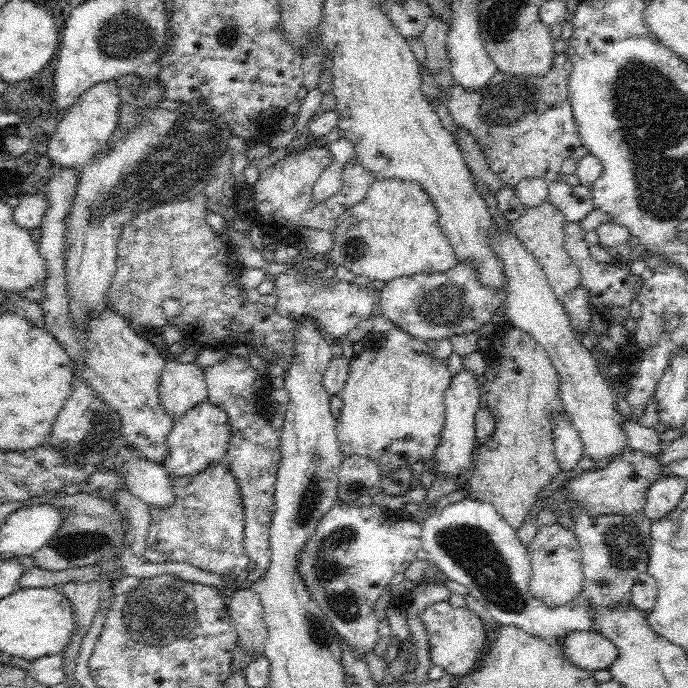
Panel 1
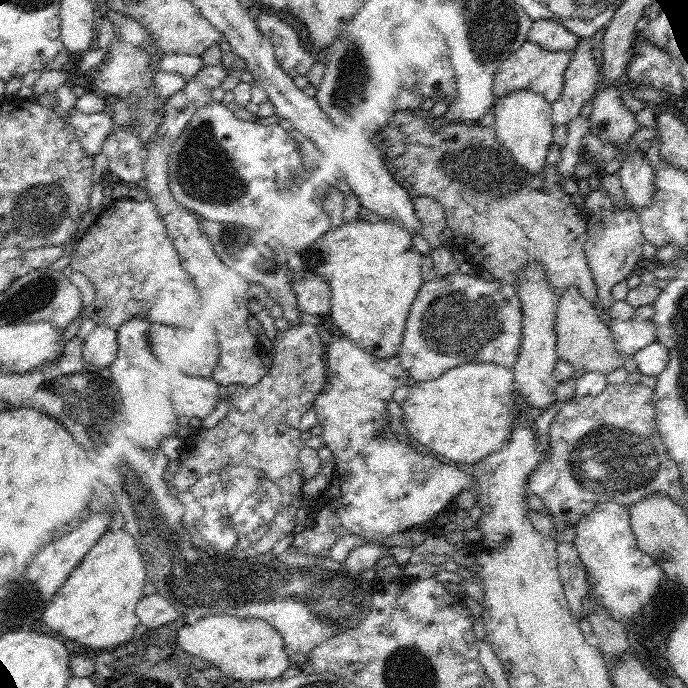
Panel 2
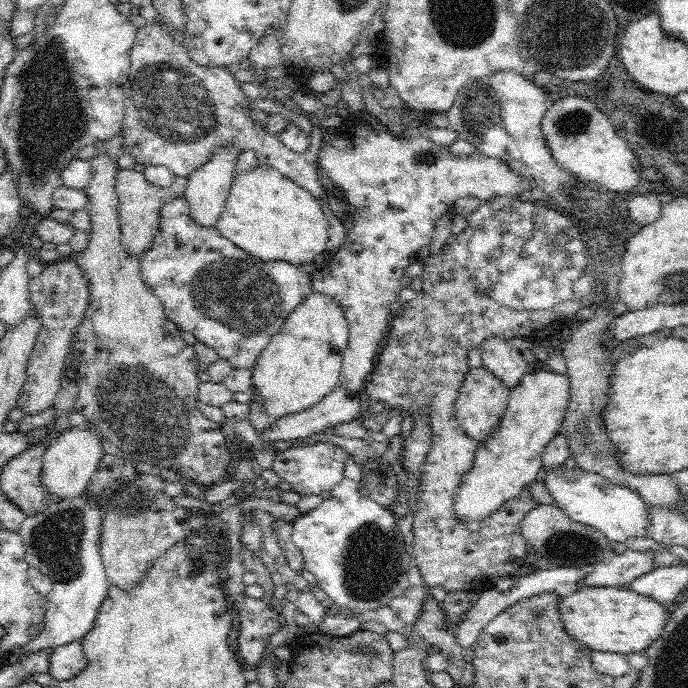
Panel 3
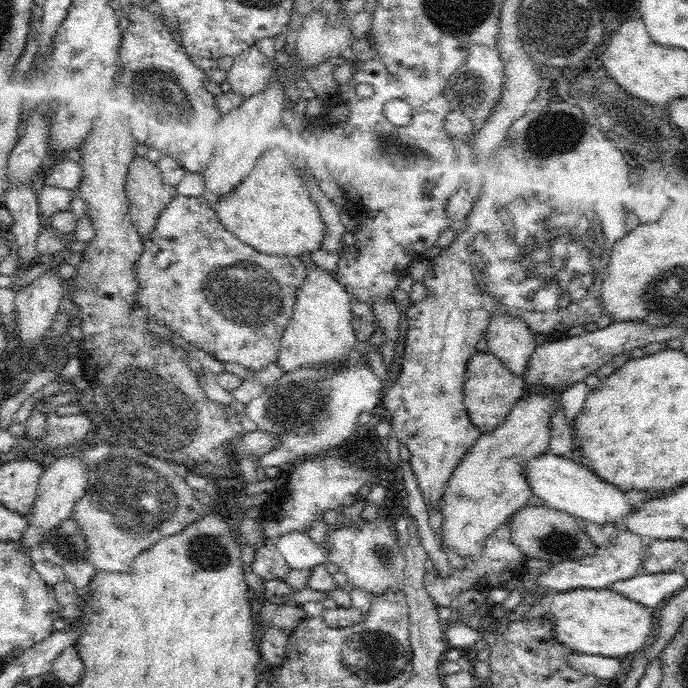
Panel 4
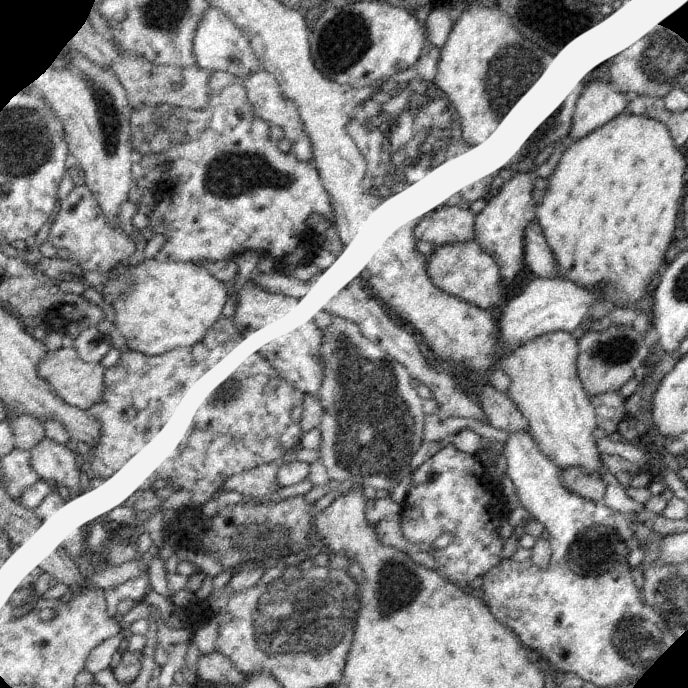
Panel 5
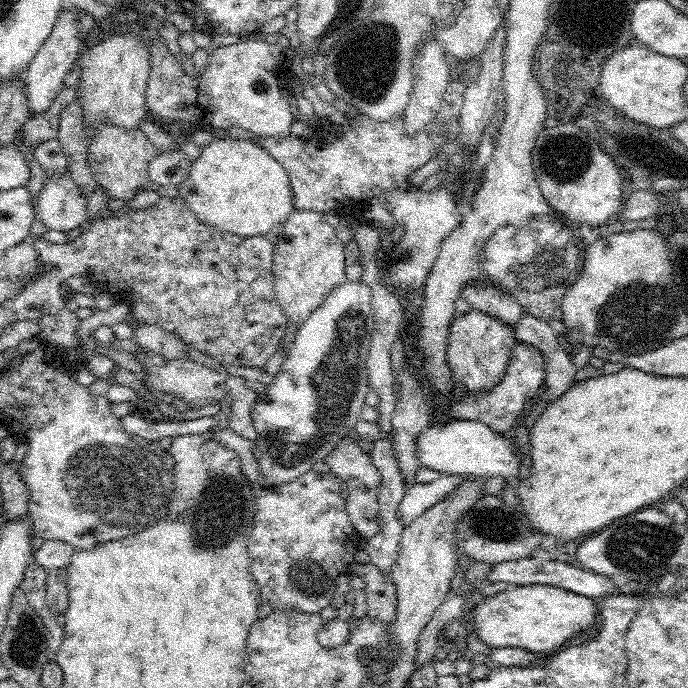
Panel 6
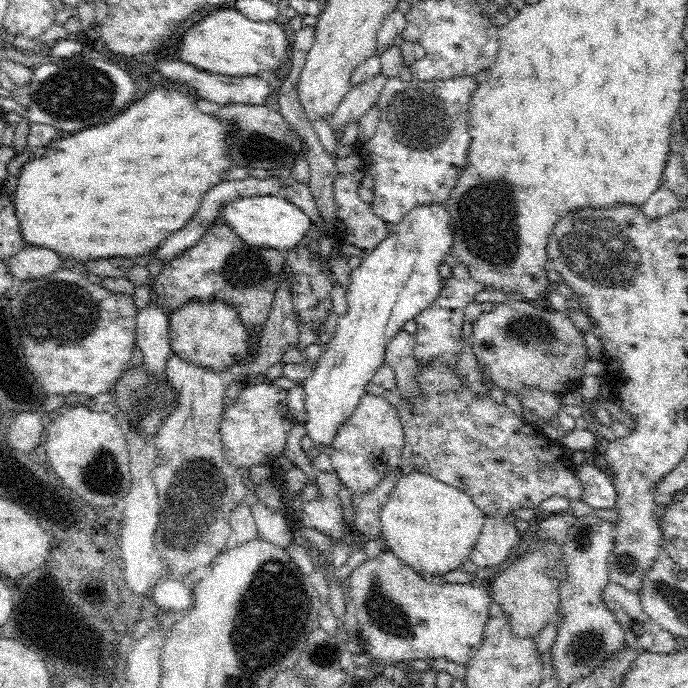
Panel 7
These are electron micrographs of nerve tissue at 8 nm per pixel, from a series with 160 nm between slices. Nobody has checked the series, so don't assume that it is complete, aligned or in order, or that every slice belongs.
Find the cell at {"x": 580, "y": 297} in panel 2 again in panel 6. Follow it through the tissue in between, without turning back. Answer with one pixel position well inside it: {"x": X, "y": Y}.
{"x": 120, "y": 159}

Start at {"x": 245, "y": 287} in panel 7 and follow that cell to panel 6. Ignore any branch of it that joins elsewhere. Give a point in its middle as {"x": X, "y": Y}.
{"x": 499, "y": 409}

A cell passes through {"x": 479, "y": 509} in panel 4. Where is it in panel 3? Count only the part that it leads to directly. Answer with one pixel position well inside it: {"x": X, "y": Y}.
{"x": 512, "y": 458}

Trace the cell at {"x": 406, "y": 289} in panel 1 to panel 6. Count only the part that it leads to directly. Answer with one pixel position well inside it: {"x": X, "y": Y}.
{"x": 216, "y": 292}

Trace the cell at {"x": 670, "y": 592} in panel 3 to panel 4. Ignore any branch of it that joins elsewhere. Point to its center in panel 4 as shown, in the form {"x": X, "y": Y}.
{"x": 648, "y": 589}

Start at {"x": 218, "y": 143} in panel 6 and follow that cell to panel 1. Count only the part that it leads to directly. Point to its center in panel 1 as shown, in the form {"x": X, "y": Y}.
{"x": 394, "y": 232}

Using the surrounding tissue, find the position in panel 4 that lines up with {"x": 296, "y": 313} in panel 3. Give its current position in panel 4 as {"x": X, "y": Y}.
{"x": 304, "y": 314}

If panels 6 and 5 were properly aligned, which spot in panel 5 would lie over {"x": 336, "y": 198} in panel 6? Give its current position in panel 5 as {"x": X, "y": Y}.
{"x": 229, "y": 246}

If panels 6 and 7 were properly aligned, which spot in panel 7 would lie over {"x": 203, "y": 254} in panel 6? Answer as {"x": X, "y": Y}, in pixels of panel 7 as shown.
{"x": 466, "y": 458}

